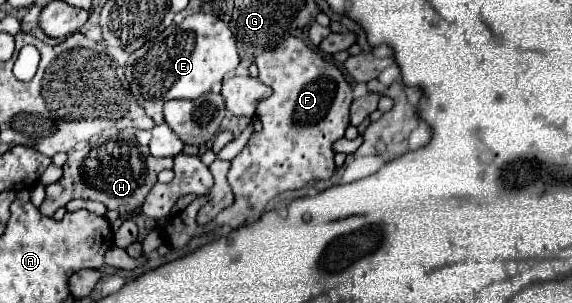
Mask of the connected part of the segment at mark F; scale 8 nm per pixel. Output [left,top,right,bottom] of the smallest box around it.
[196,36,354,236]

